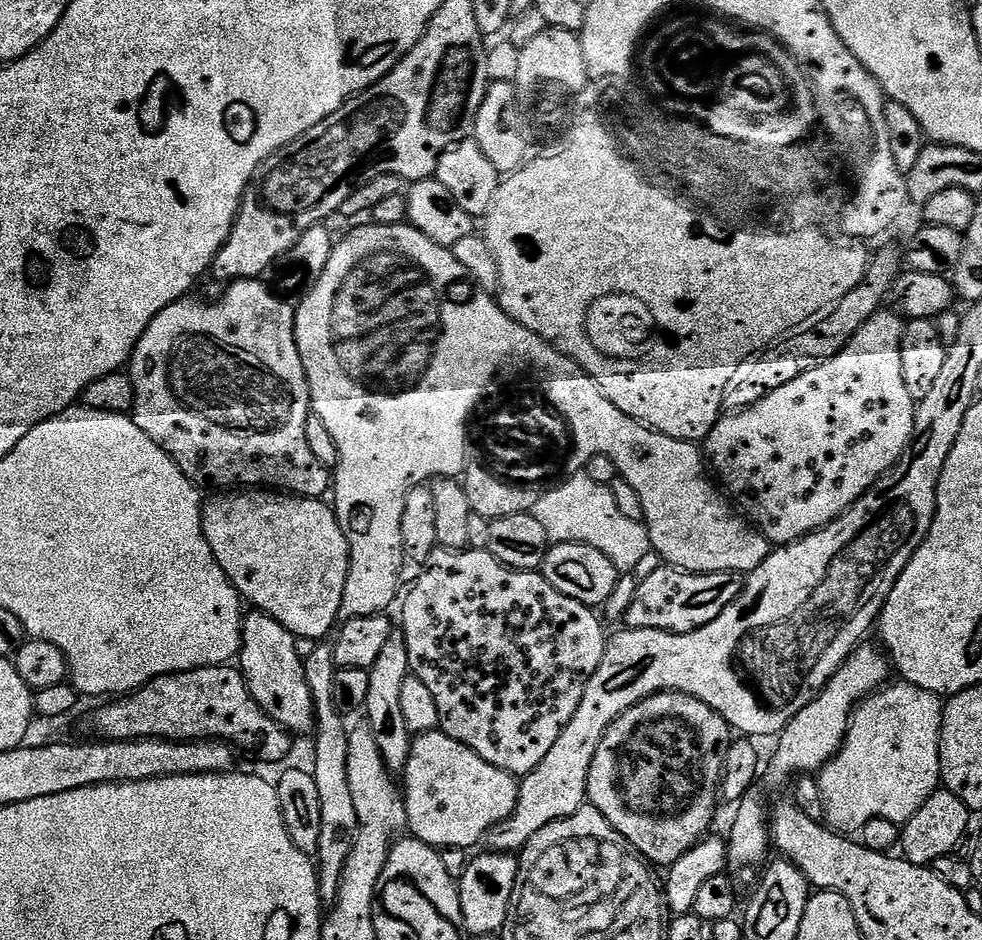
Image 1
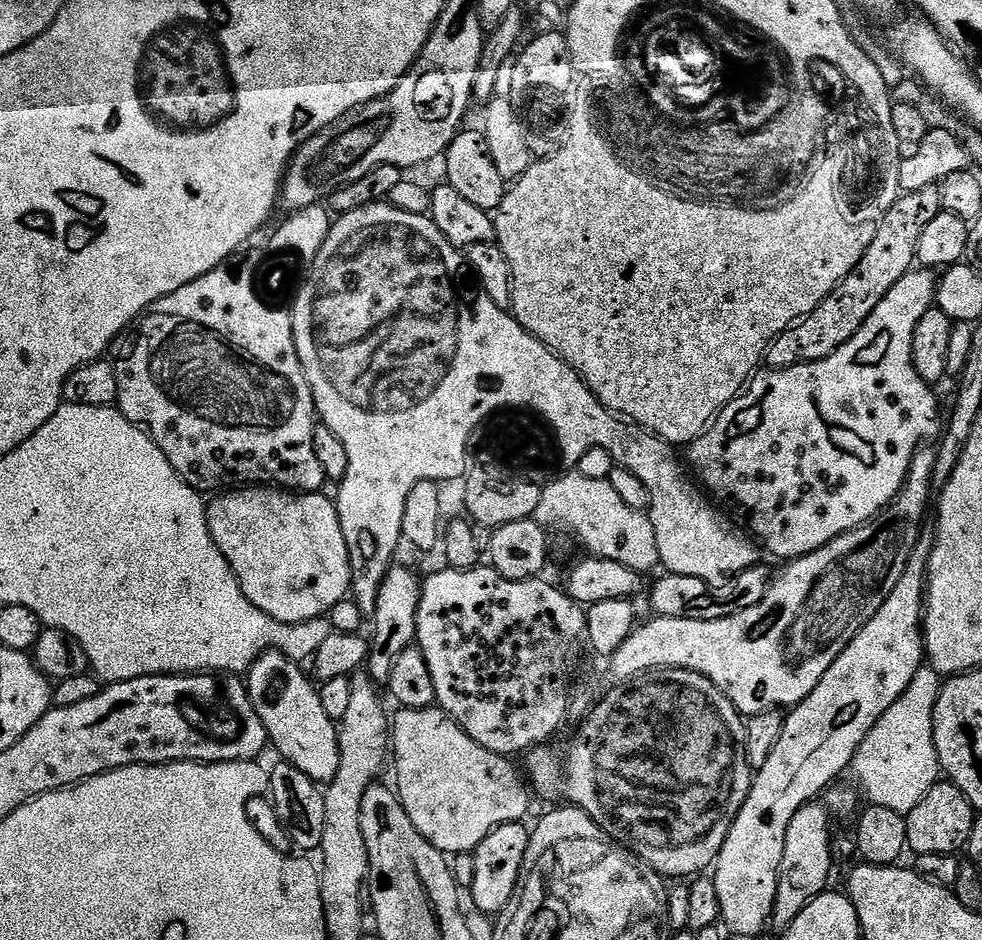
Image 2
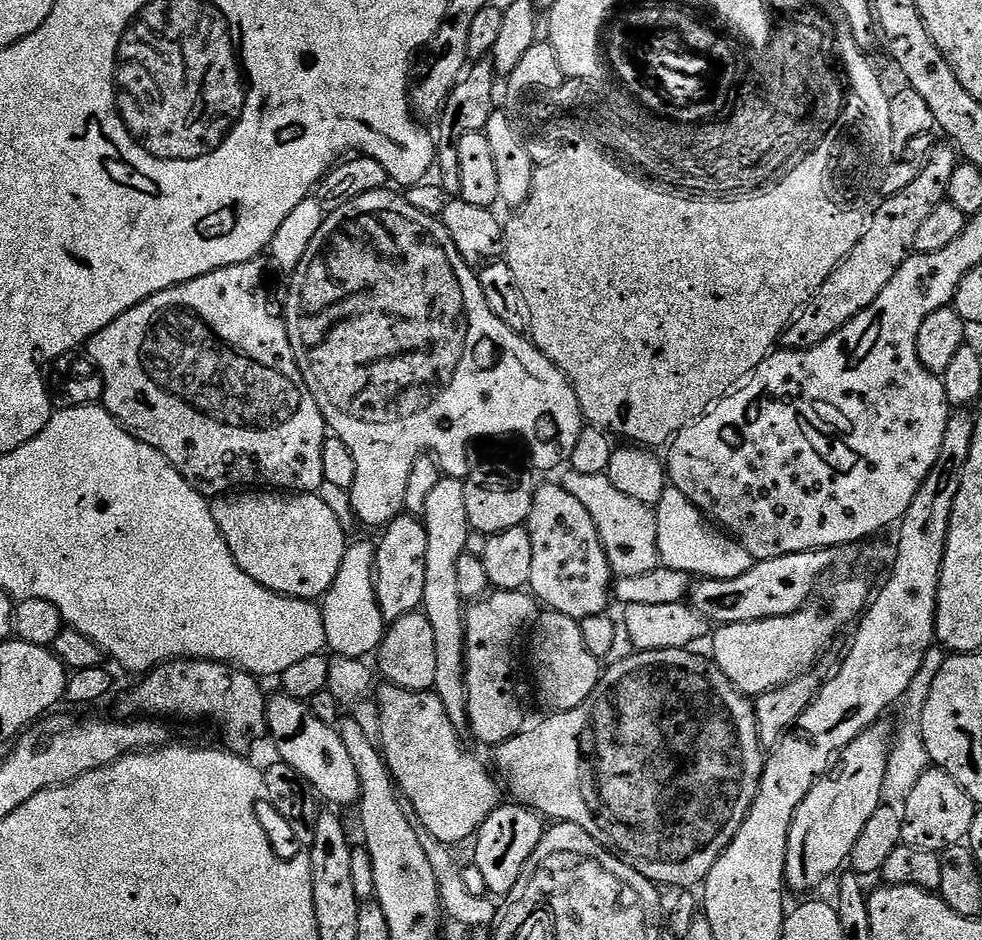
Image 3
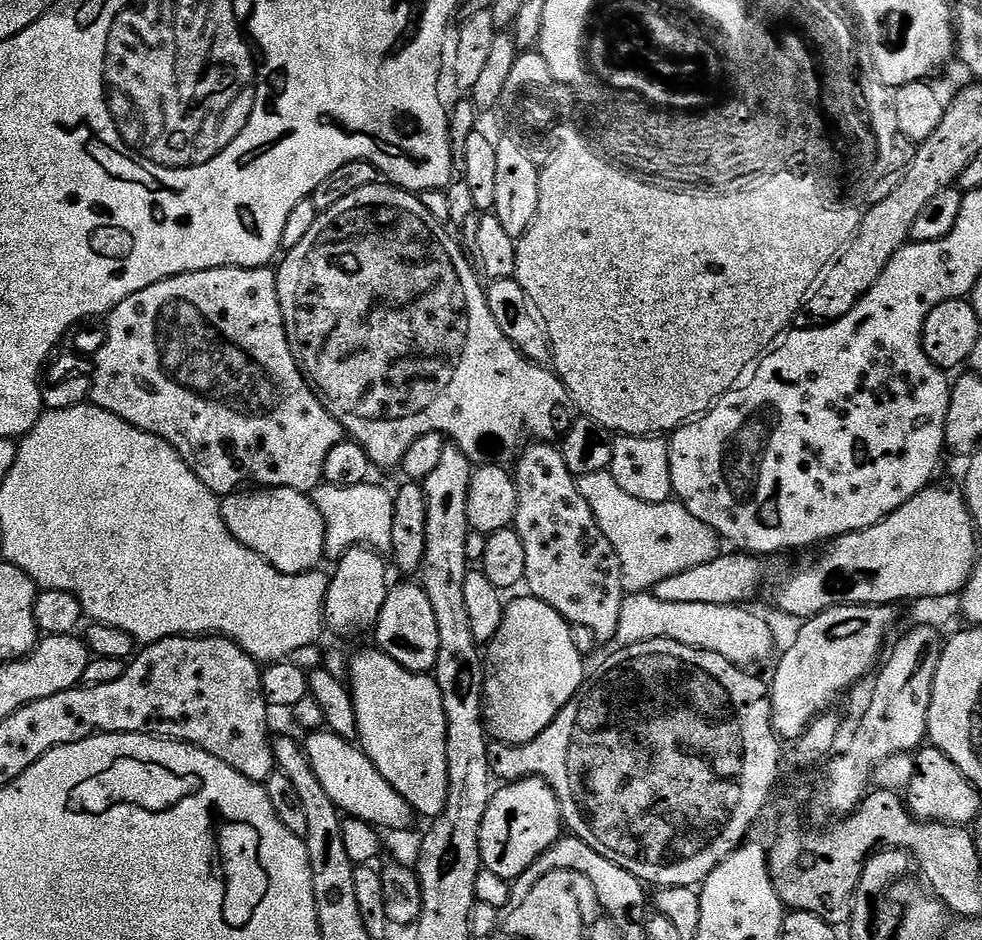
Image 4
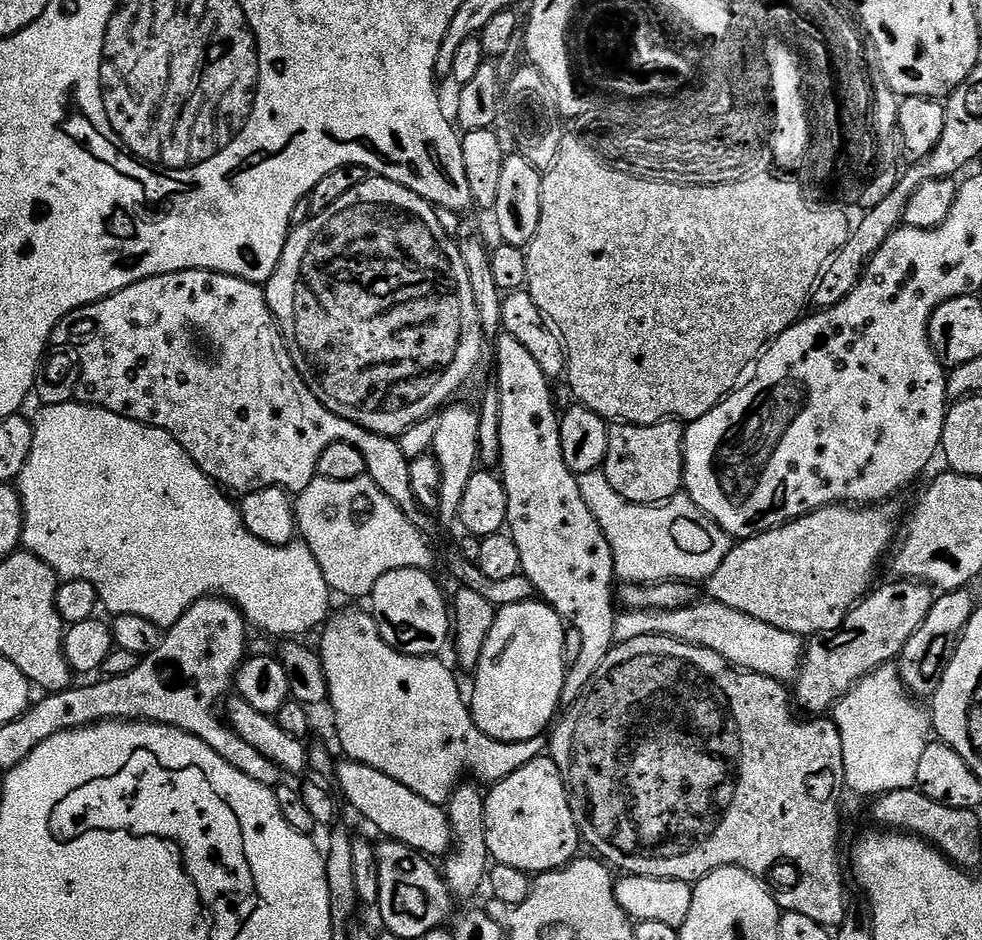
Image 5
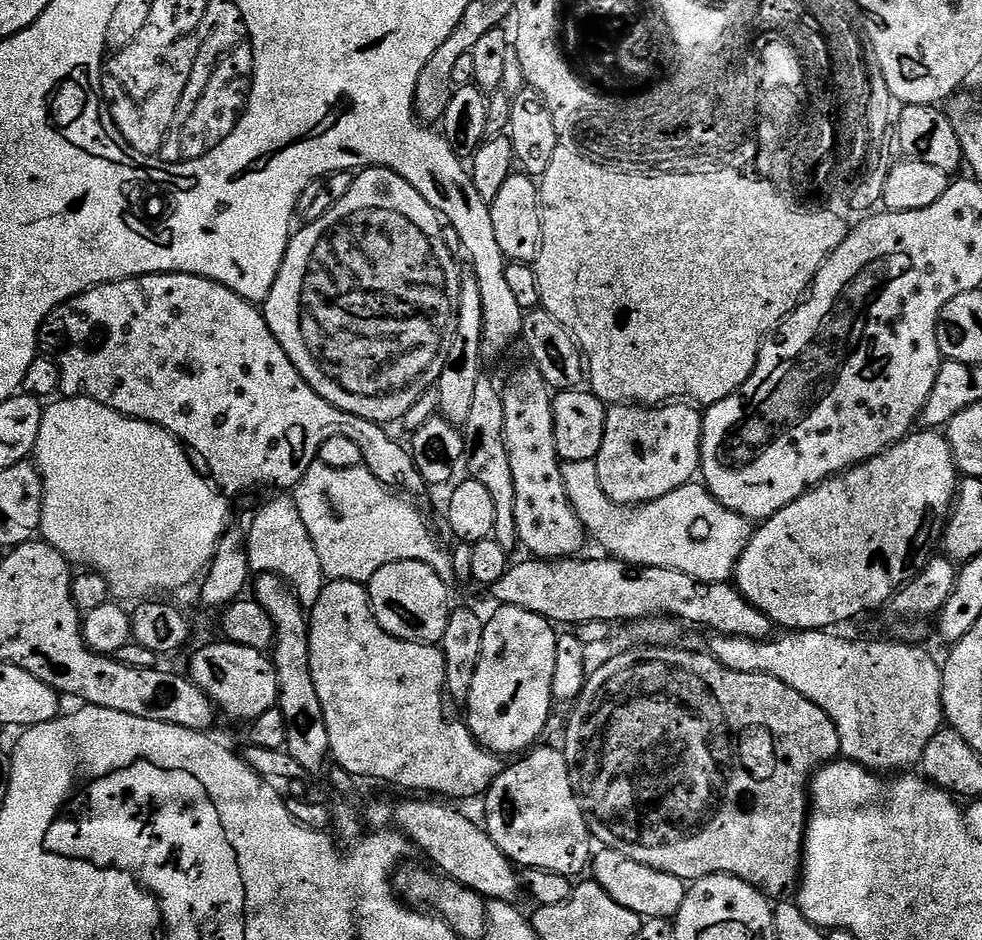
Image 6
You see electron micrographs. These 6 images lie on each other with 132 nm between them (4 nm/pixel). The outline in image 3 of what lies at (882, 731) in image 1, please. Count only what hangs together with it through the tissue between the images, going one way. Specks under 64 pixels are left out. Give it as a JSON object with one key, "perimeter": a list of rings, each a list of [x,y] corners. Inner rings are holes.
{"perimeter":[[[933,646],[926,654],[926,658],[922,658],[922,666],[910,682],[908,695],[902,704],[904,716],[908,720],[902,721],[900,728],[898,724],[894,732],[894,739],[888,749],[888,765],[886,766],[886,778],[884,779],[885,801],[903,802],[910,794],[910,790],[914,790],[918,778],[922,778],[922,774],[930,767],[928,751],[922,742],[922,734],[920,733],[920,715],[926,706],[926,698],[930,698],[930,686],[934,686],[934,678],[938,678],[938,670],[942,670],[945,659],[945,649],[940,646]]]}

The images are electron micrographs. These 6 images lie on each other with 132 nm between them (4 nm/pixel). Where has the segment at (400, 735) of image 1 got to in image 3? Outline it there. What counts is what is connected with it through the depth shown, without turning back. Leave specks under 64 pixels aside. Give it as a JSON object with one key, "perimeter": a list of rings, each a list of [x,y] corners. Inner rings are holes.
{"perimeter":[[[401,514],[385,524],[379,536],[375,566],[376,594],[385,620],[391,622],[417,611],[424,603],[426,530],[423,519],[412,514]]]}

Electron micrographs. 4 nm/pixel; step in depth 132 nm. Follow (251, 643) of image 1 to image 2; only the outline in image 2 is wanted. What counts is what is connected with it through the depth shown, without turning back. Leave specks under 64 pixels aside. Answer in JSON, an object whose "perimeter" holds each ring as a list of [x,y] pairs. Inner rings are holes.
{"perimeter":[[[264,652],[260,655],[246,673],[248,697],[262,722],[268,731],[271,747],[280,751],[281,761],[293,764],[302,774],[306,774],[317,784],[326,786],[338,774],[338,762],[340,761],[340,747],[338,746],[337,721],[331,720],[326,710],[322,710],[322,698],[317,685],[310,679],[309,673],[303,672],[301,665],[295,660],[286,658],[281,652]]]}

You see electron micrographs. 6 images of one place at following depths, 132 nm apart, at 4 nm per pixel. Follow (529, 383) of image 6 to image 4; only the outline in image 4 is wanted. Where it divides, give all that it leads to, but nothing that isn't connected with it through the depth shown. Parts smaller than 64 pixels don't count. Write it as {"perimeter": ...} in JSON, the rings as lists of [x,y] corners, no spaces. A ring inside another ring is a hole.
{"perimeter":[[[532,442],[532,445],[520,456],[514,467],[516,489],[518,490],[518,510],[514,527],[522,538],[522,546],[526,546],[526,574],[524,584],[527,591],[537,596],[546,606],[554,606],[569,624],[586,626],[596,635],[597,641],[615,641],[618,630],[618,613],[622,610],[625,598],[622,570],[618,562],[618,554],[614,554],[614,546],[610,546],[610,538],[602,534],[590,506],[586,506],[586,498],[576,485],[577,477],[566,470],[564,453],[552,442]]]}

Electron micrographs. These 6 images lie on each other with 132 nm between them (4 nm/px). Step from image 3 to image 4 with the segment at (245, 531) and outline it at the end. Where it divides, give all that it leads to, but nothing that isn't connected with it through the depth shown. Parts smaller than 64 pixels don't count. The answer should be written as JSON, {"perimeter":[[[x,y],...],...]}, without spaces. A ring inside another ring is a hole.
{"perimeter":[[[257,487],[228,493],[220,502],[220,513],[234,538],[258,554],[274,570],[297,576],[319,569],[325,559],[326,528],[311,495],[293,488]]]}

